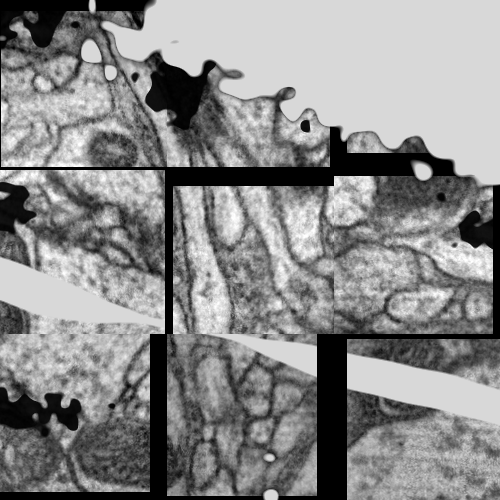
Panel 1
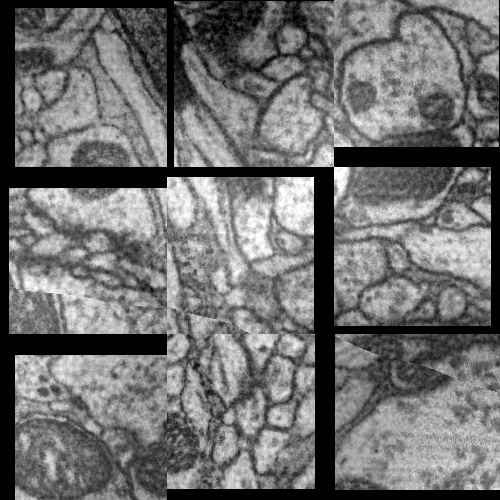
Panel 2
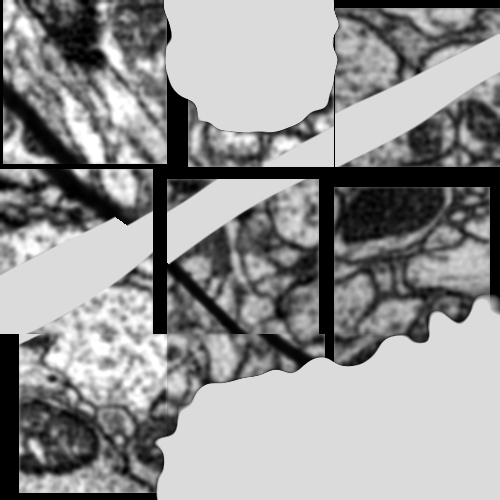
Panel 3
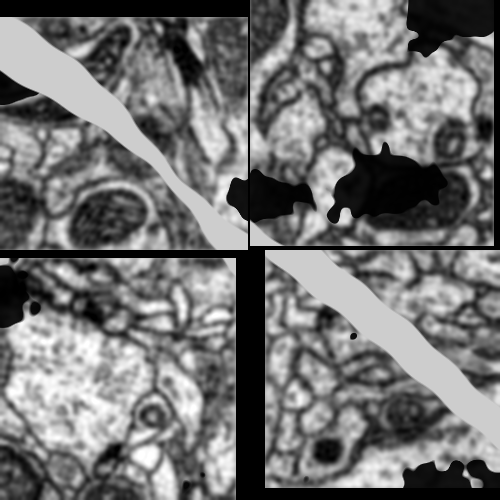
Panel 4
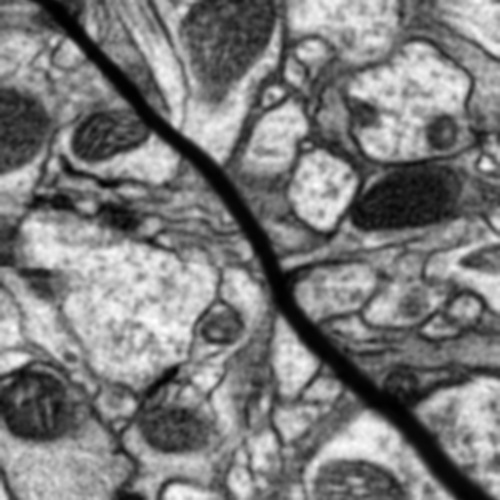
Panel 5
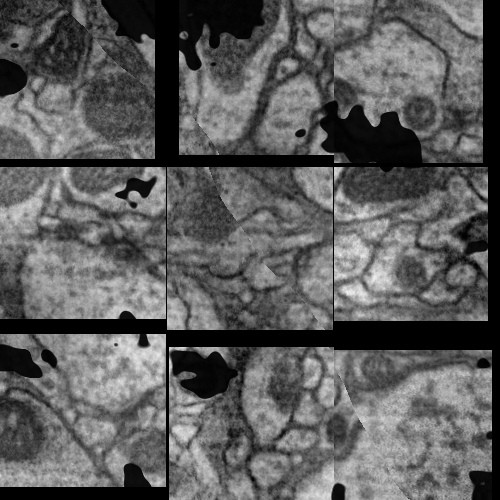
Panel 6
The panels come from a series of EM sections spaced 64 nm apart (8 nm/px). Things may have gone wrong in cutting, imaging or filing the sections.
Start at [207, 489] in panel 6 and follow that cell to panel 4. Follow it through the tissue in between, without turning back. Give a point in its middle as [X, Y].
[166, 487]

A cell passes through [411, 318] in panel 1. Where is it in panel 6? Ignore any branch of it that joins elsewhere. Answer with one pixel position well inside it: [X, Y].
[400, 266]

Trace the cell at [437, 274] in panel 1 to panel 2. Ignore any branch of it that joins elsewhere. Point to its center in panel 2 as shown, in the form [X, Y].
[399, 260]

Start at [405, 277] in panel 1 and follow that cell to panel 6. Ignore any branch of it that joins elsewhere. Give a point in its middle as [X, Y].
[328, 269]

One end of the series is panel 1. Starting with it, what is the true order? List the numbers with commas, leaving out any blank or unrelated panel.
1, 2, 3, 4, 5, 6

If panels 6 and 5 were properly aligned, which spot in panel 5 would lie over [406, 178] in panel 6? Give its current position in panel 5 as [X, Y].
[417, 206]

